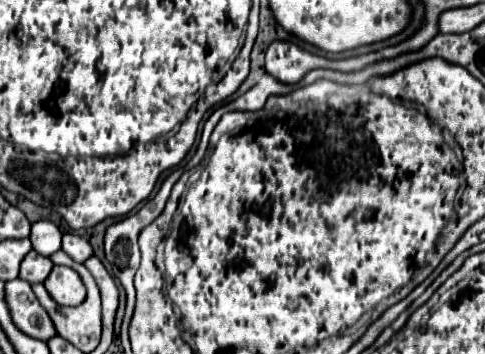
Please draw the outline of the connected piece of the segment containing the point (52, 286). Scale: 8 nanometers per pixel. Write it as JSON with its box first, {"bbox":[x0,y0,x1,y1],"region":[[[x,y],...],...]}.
{"bbox":[45,266,85,306],"region":[[[55,266],[49,278],[45,280],[45,288],[51,298],[63,306],[79,306],[85,300],[85,286],[79,274],[65,266]]]}

